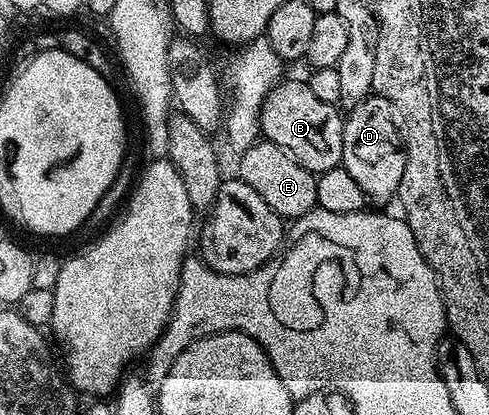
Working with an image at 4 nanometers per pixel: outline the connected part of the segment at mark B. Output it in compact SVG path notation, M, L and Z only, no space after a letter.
M281 79L268 90L260 107L260 133L263 140L282 147L282 151L289 153L311 173L325 173L342 162L344 117L336 105L317 99L314 91L310 91L307 80Z

